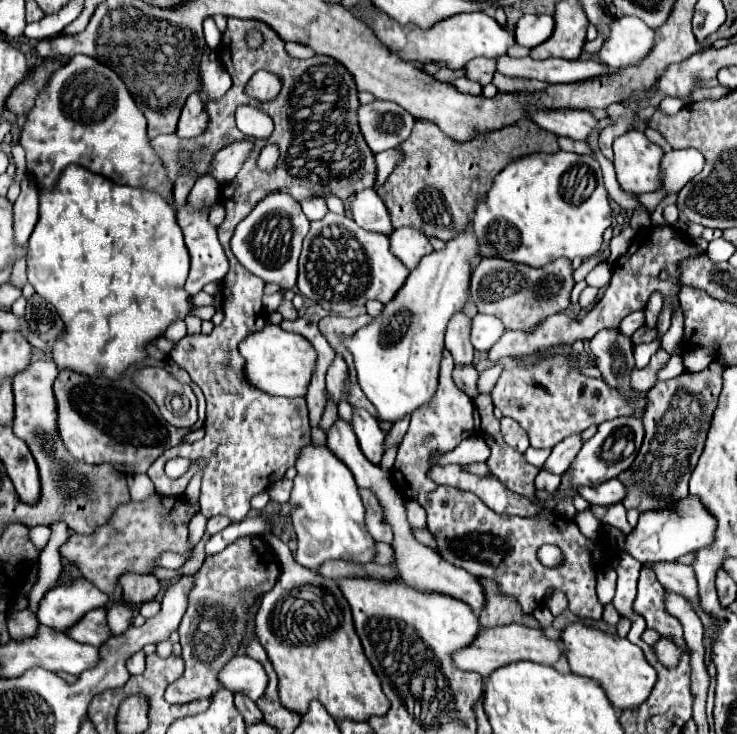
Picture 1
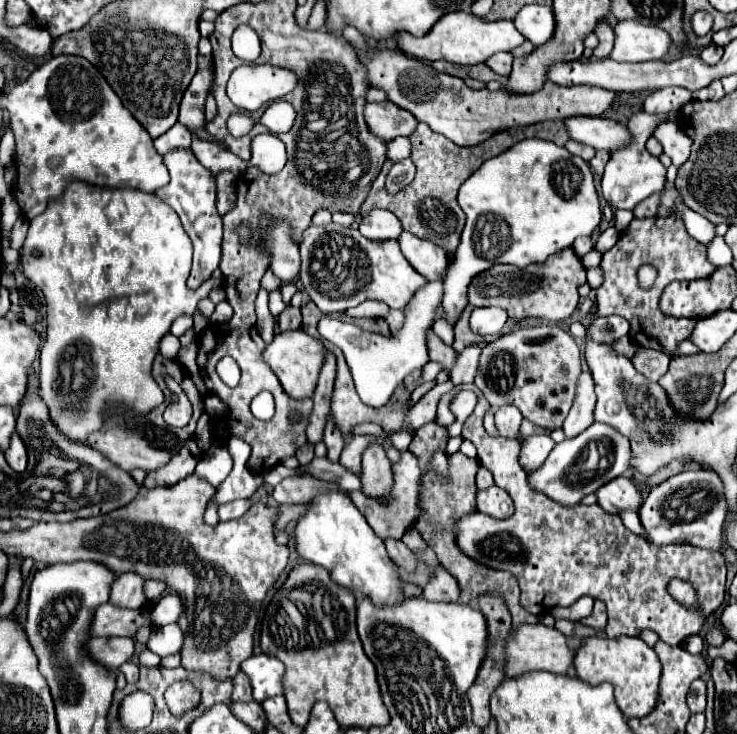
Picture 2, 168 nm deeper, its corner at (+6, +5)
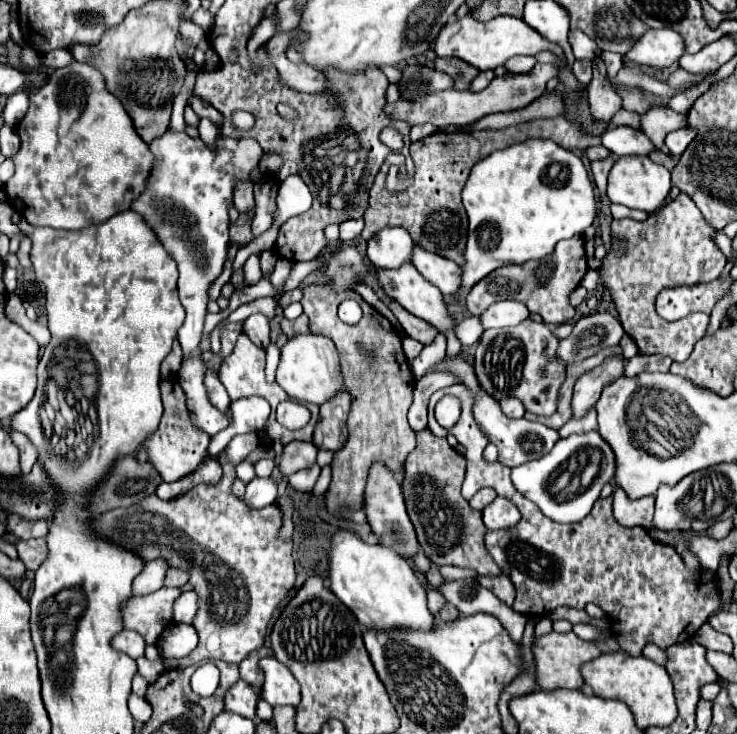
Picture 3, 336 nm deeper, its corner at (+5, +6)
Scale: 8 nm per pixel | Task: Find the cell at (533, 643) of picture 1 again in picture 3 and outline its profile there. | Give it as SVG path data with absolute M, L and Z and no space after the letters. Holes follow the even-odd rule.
M551 632L547 636L535 638L533 656L535 656L535 666L537 666L537 684L541 686L541 690L557 690L557 688L579 690L583 686L581 666L601 654L603 652L593 642L585 642L577 638L573 632L567 632L567 634Z

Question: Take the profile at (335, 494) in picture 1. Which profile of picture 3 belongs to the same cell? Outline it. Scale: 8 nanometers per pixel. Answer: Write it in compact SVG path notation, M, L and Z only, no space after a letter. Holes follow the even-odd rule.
M339 530L331 544L331 590L369 630L423 630L431 632L435 616L427 610L427 594L413 568L393 550L365 544L351 530Z

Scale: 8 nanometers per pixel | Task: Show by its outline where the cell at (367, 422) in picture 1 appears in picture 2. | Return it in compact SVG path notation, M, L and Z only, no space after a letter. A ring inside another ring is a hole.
M372 443L362 453L362 491L368 497L384 497L392 487L390 461L380 443Z

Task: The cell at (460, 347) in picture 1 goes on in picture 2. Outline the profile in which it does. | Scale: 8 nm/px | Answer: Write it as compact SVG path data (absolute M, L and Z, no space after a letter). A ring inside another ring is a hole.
M524 139L482 163L458 191L466 225L454 261L444 279L444 315L454 327L466 305L466 287L474 275L496 263L526 267L572 247L576 237L590 237L600 225L600 203L590 165L564 147L542 139Z

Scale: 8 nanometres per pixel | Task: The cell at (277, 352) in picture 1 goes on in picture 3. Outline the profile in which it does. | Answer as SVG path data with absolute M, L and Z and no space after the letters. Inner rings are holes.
M299 334L287 340L281 350L281 362L277 368L277 384L287 392L289 398L309 404L325 404L339 392L345 392L345 382L341 378L341 366L335 344L321 334Z

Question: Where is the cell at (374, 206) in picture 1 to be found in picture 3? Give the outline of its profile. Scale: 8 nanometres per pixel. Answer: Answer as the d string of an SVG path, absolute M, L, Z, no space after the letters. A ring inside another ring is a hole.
M395 226L389 230L381 230L377 238L371 238L367 242L367 256L377 268L399 268L411 262L413 248L415 242L411 240L409 232Z

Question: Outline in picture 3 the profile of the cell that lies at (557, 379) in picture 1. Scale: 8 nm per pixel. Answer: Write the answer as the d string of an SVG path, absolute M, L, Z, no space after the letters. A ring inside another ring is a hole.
M525 320L513 328L485 330L475 350L475 374L485 392L493 394L493 398L501 400L505 396L517 396L529 412L549 416L557 408L557 388L565 382L565 366L555 358L557 346L559 340L545 322L537 324Z

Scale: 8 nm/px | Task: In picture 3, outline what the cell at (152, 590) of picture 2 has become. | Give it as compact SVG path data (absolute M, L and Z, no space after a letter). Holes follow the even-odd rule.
M171 568L167 578L165 578L165 586L185 586L189 582L189 572L187 570L181 570L181 568Z

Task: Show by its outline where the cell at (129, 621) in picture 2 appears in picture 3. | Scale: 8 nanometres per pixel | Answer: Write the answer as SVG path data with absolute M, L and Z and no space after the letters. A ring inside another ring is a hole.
M161 588L147 596L135 596L123 608L125 628L137 630L147 644L157 646L163 630L173 620L173 602L179 594L181 588Z

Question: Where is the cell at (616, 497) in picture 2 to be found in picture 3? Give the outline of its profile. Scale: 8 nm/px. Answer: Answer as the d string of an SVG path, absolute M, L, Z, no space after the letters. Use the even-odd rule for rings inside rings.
M615 486L613 514L621 526L627 528L641 526L645 530L657 530L653 524L653 506L655 506L653 496L645 496L641 500L629 500L627 494L619 486Z

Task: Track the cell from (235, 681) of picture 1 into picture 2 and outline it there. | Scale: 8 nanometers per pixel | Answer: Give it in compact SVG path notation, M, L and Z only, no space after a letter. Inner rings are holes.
M252 655L240 663L240 671L250 679L254 701L262 703L266 697L282 695L280 679L284 675L284 665L270 655Z

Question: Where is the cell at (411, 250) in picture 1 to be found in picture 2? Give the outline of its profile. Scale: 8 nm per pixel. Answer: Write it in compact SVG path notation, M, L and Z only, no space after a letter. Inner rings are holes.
M402 231L398 243L408 263L426 279L436 279L450 263L448 253L442 247L436 247L432 241L420 239L410 231Z

